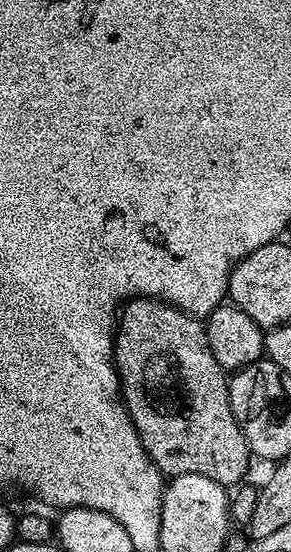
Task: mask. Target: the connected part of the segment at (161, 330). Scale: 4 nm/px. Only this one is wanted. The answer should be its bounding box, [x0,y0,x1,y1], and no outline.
[114,297,252,488]

